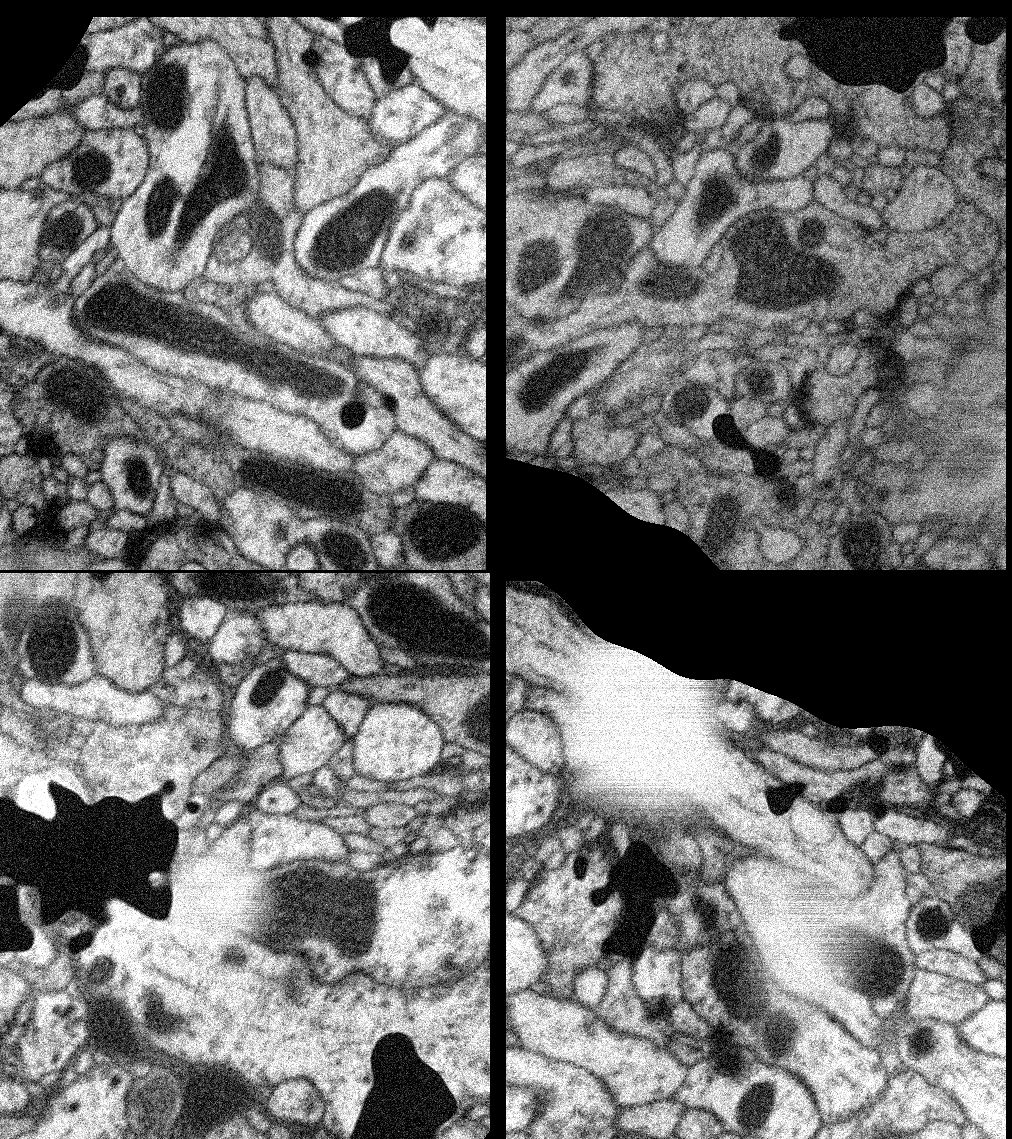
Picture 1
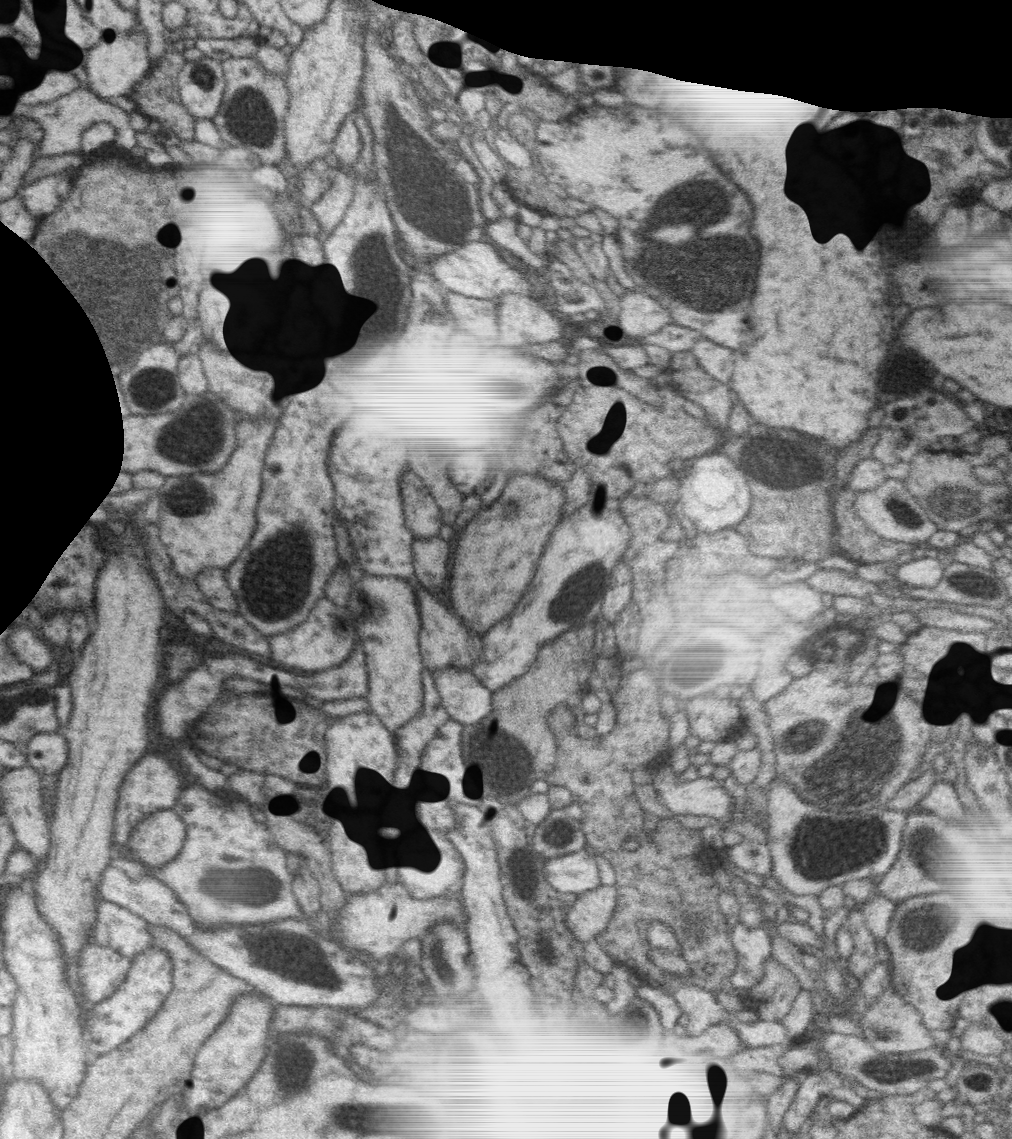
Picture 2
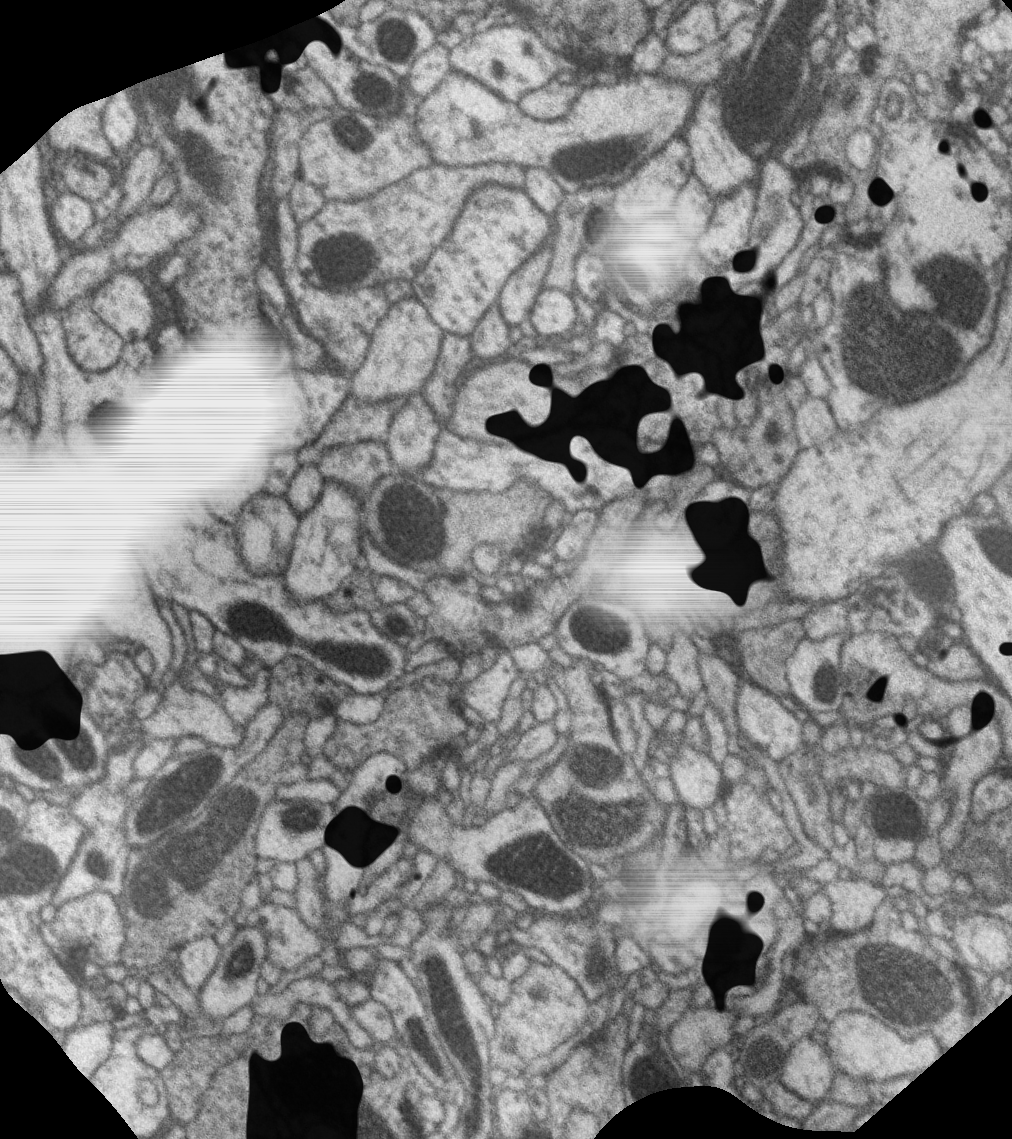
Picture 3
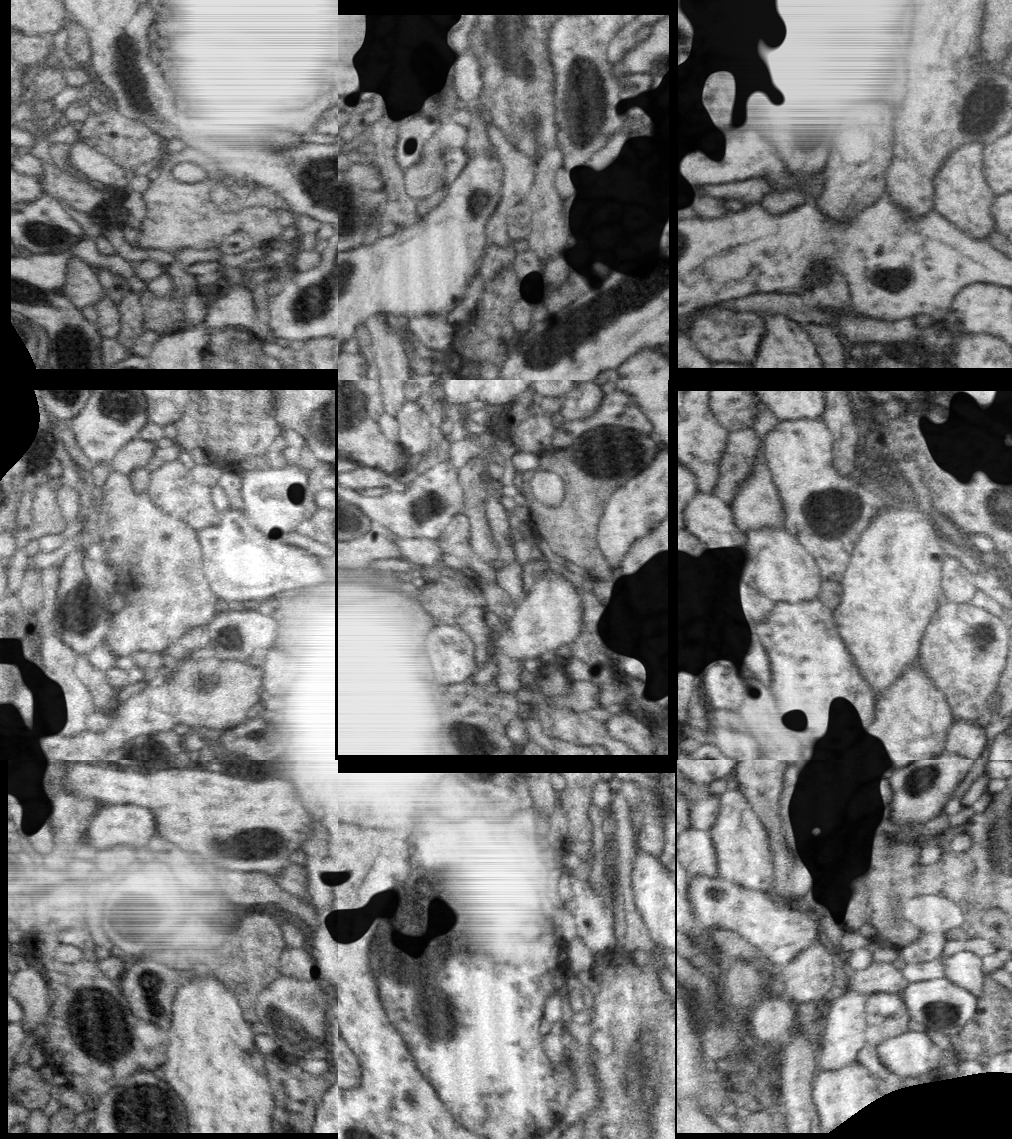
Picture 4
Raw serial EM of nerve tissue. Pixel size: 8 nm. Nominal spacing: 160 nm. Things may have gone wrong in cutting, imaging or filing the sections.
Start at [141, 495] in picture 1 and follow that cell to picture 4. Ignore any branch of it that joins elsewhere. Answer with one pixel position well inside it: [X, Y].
[430, 267]

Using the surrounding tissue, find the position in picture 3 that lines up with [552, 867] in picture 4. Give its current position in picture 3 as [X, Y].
[782, 306]

